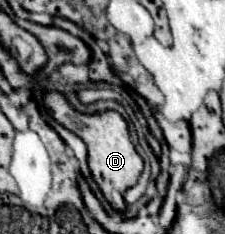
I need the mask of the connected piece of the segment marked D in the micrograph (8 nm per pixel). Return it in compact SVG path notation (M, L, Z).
M57 90L45 92L43 102L51 110L53 118L59 124L63 124L67 130L75 132L87 144L89 168L91 168L91 174L93 174L95 182L99 184L105 198L113 204L113 208L123 212L127 208L127 204L123 200L123 192L137 182L137 178L139 178L139 174L143 170L143 160L141 160L141 156L137 154L137 150L135 150L135 146L131 142L127 122L123 120L123 116L119 112L115 112L115 110L105 110L105 112L95 112L95 114L77 112L69 104L65 94L61 94Z

